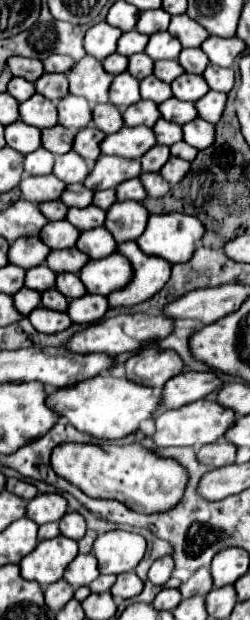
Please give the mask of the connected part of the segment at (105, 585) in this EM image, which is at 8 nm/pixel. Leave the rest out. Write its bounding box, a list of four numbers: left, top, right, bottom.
[90,576,116,592]

